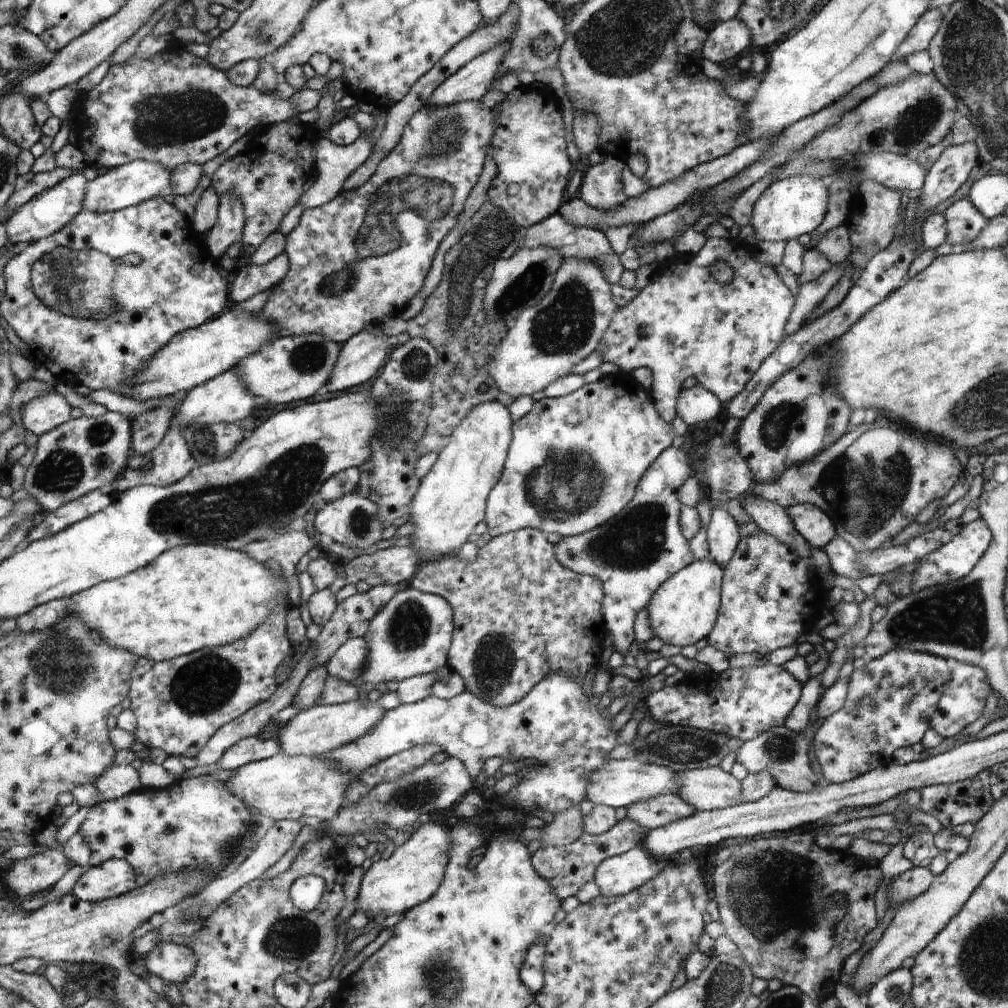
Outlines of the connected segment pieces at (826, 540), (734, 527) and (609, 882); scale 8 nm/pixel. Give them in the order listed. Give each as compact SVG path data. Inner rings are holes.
M801 503L787 509L796 531L810 546L824 549L834 538L835 525L828 514L809 503Z
M712 505L712 510L712 519L706 528L709 558L726 569L741 540L739 525L726 507Z
M643 845L632 848L622 855L607 859L597 869L596 884L601 895L616 897L629 895L655 877L661 875L658 860Z

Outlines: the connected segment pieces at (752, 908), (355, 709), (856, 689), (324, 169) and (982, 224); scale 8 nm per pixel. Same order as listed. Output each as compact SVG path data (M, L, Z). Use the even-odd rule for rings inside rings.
M782 832L776 836L770 836L770 838L750 840L742 846L732 848L732 852L729 860L716 866L716 872L713 875L715 901L720 909L719 922L724 926L726 936L736 944L742 953L741 956L749 962L750 968L753 969L757 978L766 981L777 978L782 981L783 985L798 988L803 994L821 1004L826 998L832 996L834 988L840 982L840 974L843 974L842 960L846 960L852 952L857 952L864 945L866 935L877 927L874 898L883 881L883 873L879 864L870 864L871 859L857 859L849 851L838 851L833 847L828 850L818 848L809 833Z
M369 699L364 702L356 700L336 705L317 703L308 709L302 709L302 712L279 728L277 737L281 743L281 751L288 756L325 756L336 748L355 743L357 739L373 731L387 712L378 701L372 702Z
M899 649L889 651L881 658L855 669L850 678L845 707L825 719L811 741L814 761L817 762L819 774L825 783L844 783L858 779L877 768L883 760L892 758L898 748L921 743L925 733L931 728L932 716L936 713L945 687L952 680L952 664L938 655Z
M363 133L353 144L347 146L337 146L330 140L322 139L317 144L317 164L316 176L313 179L312 186L306 190L302 196L301 204L304 210L314 209L328 202L331 202L343 190L346 178L349 178L372 153L375 146L373 137L369 133Z
M967 197L954 202L942 214L946 218L946 243L952 246L971 244L989 224L989 220Z

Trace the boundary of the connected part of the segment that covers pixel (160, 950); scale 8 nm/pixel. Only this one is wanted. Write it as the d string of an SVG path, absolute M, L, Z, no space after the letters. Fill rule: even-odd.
M165 938L149 953L146 966L166 983L185 984L197 974L199 959L190 945L168 942Z

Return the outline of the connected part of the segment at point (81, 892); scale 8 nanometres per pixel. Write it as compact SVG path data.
M113 859L84 873L72 893L81 900L101 902L139 888L137 869L128 860Z

